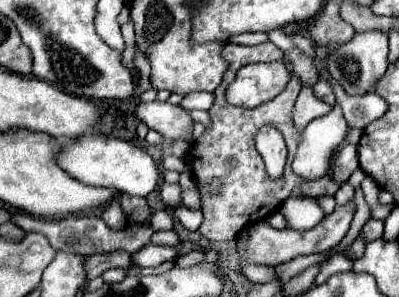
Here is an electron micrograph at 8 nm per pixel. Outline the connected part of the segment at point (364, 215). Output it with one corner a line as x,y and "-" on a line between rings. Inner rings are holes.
359,187
355,190
354,201
356,203
356,211
352,220
350,229
344,239
336,246
332,253
342,253
346,247
350,246
359,236
363,225
370,219
370,207
366,203
362,189

